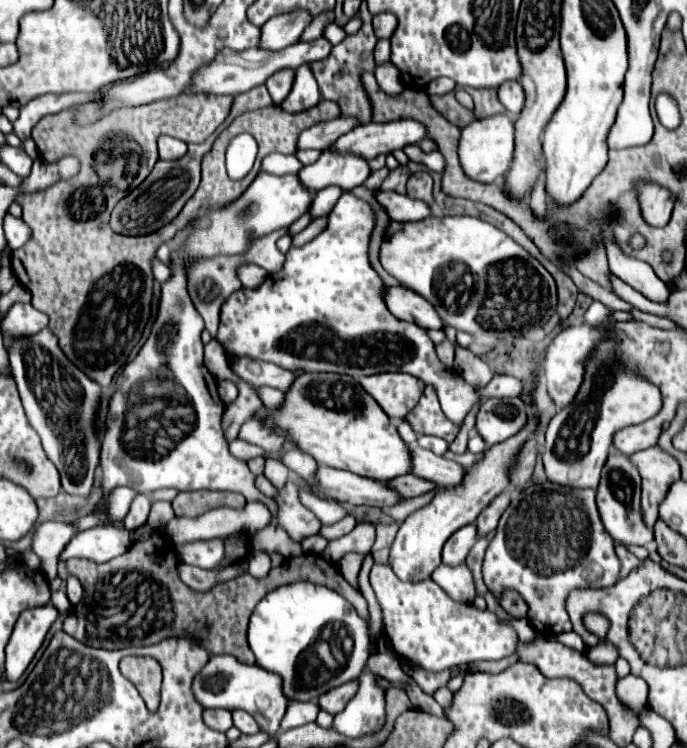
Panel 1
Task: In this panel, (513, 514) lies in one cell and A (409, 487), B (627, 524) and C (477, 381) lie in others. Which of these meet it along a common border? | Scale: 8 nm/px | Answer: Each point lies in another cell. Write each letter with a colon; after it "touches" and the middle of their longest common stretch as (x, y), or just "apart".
A: apart
B: touches (601, 518)
C: apart

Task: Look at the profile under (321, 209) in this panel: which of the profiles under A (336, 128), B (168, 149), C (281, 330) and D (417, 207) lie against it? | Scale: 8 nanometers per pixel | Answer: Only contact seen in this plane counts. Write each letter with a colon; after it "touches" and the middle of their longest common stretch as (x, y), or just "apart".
A: apart
B: apart
C: touches (335, 204)
D: apart

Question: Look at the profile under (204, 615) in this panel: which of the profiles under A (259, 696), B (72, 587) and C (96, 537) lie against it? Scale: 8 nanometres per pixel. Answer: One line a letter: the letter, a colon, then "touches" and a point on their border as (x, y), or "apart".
A: touches (234, 656)
B: touches (81, 587)
C: touches (100, 562)

